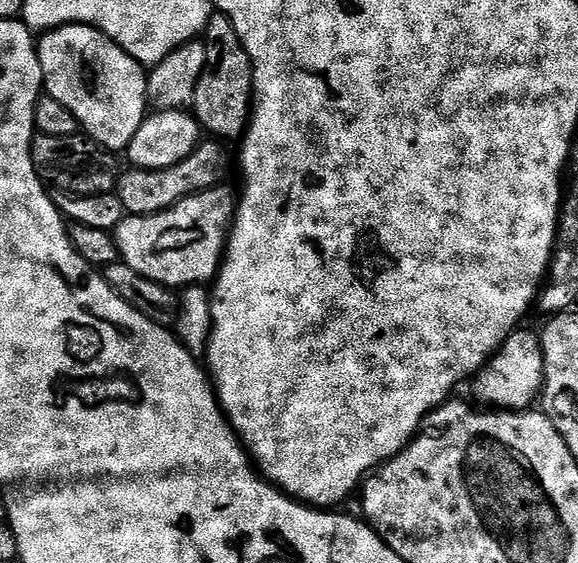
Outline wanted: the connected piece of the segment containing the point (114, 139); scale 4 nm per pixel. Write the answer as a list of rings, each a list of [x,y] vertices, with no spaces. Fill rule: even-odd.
[[[64,24],[46,33],[47,48],[39,48],[46,95],[57,98],[77,118],[80,129],[102,148],[122,153],[149,114],[148,73],[104,32],[87,24]]]

